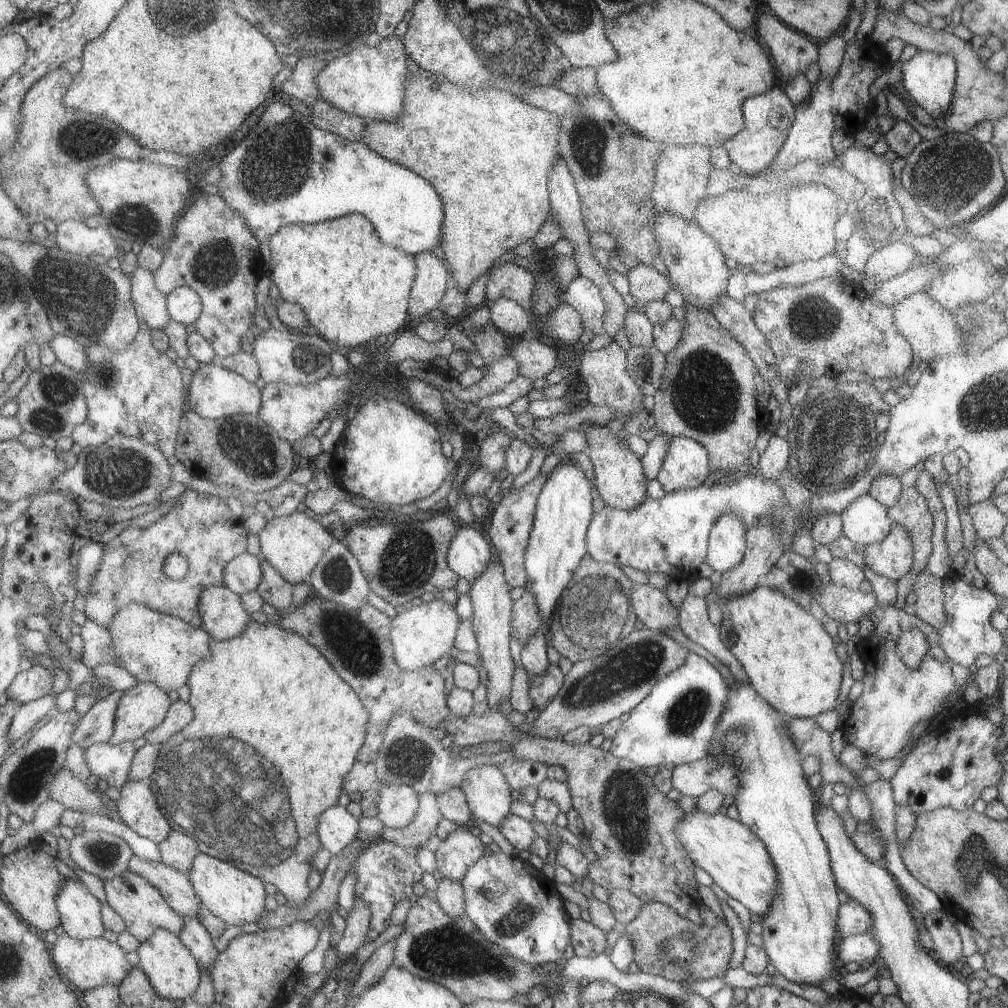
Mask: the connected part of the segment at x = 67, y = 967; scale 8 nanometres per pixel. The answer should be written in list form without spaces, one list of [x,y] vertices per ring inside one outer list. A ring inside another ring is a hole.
[[[63,933],[52,946],[52,960],[73,985],[82,992],[101,988],[105,985],[118,986],[133,972],[131,962],[125,956],[127,952],[116,942],[109,942],[105,938],[75,940],[69,934]]]

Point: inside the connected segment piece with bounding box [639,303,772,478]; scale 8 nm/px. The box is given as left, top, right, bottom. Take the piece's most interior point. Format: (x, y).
(711, 392)

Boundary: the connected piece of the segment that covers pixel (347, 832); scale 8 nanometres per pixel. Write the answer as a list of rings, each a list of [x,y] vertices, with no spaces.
[[[335,805],[321,812],[319,837],[321,845],[335,856],[353,842],[357,832],[357,818],[353,817],[343,806]]]

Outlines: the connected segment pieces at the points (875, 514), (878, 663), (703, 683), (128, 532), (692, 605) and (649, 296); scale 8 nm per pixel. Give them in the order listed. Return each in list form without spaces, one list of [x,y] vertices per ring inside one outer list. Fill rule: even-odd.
[[[868,493],[860,496],[840,514],[842,535],[863,547],[881,542],[889,534],[892,524],[886,510]]]
[[[893,604],[876,605],[868,615],[873,622],[873,632],[871,636],[862,641],[858,640],[856,653],[861,656],[865,665],[865,675],[862,678],[863,689],[850,705],[849,716],[840,726],[843,739],[847,745],[851,745],[862,751],[865,755],[876,756],[878,760],[886,760],[894,757],[901,748],[909,742],[911,738],[911,728],[921,722],[921,720],[933,720],[942,712],[948,712],[945,707],[951,702],[953,692],[957,692],[957,680],[953,680],[953,660],[949,660],[948,654],[940,648],[940,632],[933,628],[931,624],[926,624],[917,616],[910,616],[901,608],[894,608]],[[909,628],[919,628],[927,640],[927,650],[925,656],[921,658],[921,663],[917,668],[909,670],[903,666],[903,662],[895,656],[895,640],[903,630]]]
[[[687,654],[685,662],[653,684],[649,694],[629,712],[627,720],[621,722],[612,737],[608,752],[641,768],[692,763],[712,751],[712,742],[727,706],[725,686],[715,666],[697,654]]]
[[[186,489],[177,498],[179,499],[178,503],[158,521],[145,528],[135,525],[128,526],[115,540],[109,542],[105,548],[103,566],[95,574],[89,596],[85,598],[87,619],[94,620],[99,626],[110,629],[113,618],[121,612],[121,608],[125,608],[127,604],[139,602],[152,610],[181,618],[181,620],[193,624],[195,628],[203,627],[201,594],[209,586],[226,586],[225,568],[228,567],[231,560],[247,553],[249,533],[245,528],[245,521],[233,516],[229,504],[222,497]]]
[[[685,594],[678,604],[680,629],[685,638],[704,648],[719,664],[729,669],[733,680],[747,682],[741,664],[727,651],[718,636],[718,628],[709,622],[703,596]]]
[[[639,263],[627,274],[629,295],[644,303],[664,300],[672,289],[667,275],[659,274],[655,268]]]

